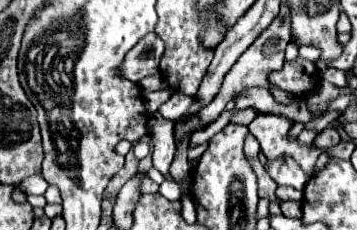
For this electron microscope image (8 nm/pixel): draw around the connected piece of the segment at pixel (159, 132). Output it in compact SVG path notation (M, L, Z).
M161 114L149 116L149 134L147 136L153 142L152 164L167 178L171 178L169 167L176 151L174 132L175 122L165 120Z

